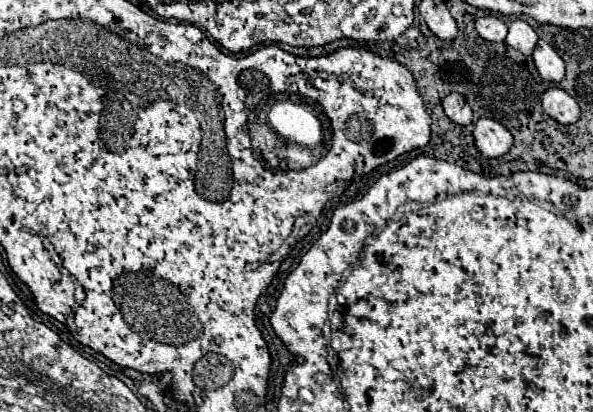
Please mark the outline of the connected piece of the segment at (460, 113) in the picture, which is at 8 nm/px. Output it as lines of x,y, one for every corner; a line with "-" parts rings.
452,92
452,94
448,94
448,96
442,100
442,106
444,106
446,116
448,116
452,122
456,122
456,124
460,124
460,126
468,126
468,124
472,122
472,110
470,110
470,106
466,104
464,96

